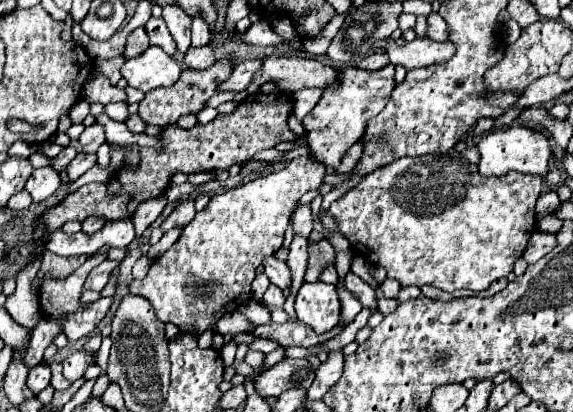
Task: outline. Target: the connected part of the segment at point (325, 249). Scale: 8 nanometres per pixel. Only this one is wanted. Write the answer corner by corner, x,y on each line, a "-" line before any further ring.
320,239
316,243
308,243
308,267
304,273
306,283
318,281
326,265
334,265
334,247
328,239

